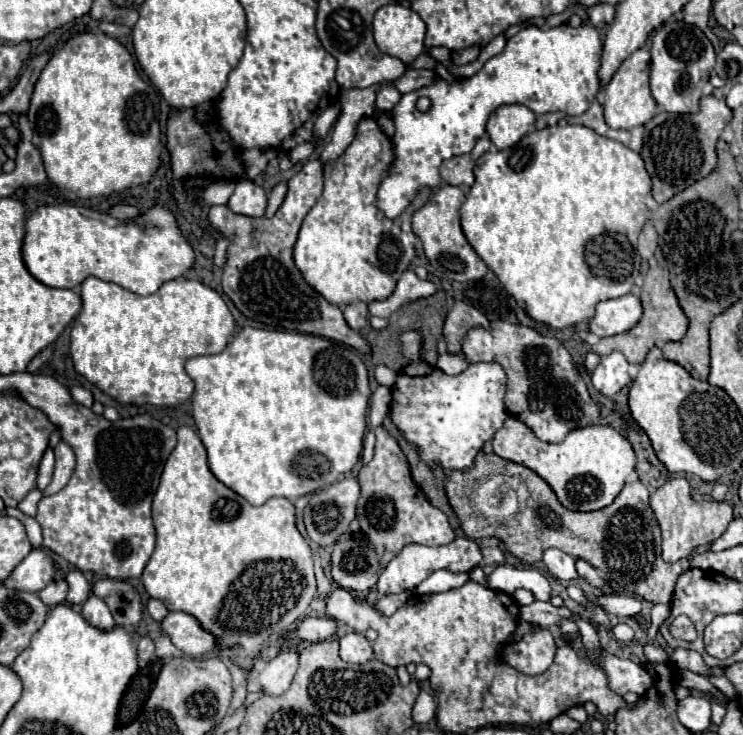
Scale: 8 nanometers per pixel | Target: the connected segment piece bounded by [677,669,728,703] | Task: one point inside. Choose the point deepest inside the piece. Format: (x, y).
(685, 678)

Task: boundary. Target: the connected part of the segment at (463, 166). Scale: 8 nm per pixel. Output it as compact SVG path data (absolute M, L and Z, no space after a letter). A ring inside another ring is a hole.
M487 136L479 138L475 148L469 152L469 154L463 154L463 156L453 156L449 160L445 160L439 168L439 174L441 174L441 180L445 184L451 184L451 186L465 186L469 188L475 180L473 180L473 166L477 162L477 158L487 152L491 148L491 140Z

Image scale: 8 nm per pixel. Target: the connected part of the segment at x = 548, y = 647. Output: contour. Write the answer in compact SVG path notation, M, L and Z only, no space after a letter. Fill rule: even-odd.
M547 628L523 636L521 642L507 644L501 650L501 660L523 672L523 674L541 674L547 670L555 658L555 640Z

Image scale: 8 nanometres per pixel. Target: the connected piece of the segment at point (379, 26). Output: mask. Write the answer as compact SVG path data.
M387 4L387 6L381 6L377 12L375 12L375 18L373 18L373 36L375 36L375 44L381 52L389 54L389 56L395 56L399 60L403 60L405 64L411 64L423 50L425 50L425 32L427 32L427 26L425 22L421 20L419 14L415 14L411 8L407 6L401 6L401 4Z

